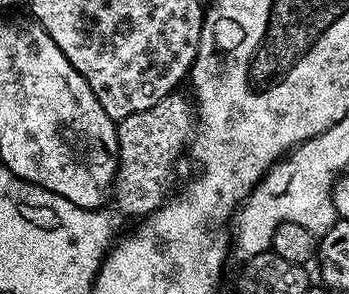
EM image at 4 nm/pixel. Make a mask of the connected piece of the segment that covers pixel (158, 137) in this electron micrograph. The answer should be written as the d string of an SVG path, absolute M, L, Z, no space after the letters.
M181 91L168 93L155 107L135 111L135 115L116 122L117 175L113 179L111 197L114 202L117 200L116 212L126 218L148 217L165 204L174 188L173 168L195 132L195 109L190 98L186 94L185 97Z

